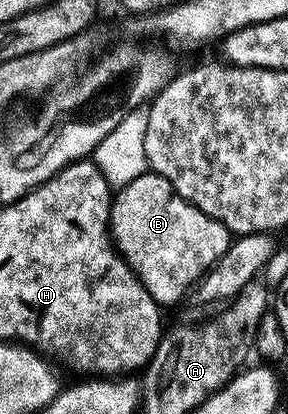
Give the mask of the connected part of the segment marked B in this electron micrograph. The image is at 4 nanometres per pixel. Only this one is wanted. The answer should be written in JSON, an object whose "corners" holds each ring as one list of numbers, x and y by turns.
{"corners":[[146,171,119,186,112,199,108,227,117,253,161,307,176,305,208,270,226,255,234,235,174,191,170,179]]}

